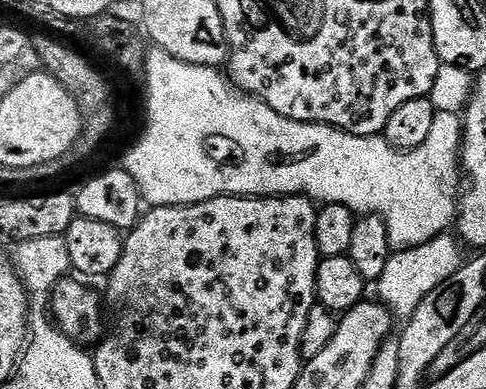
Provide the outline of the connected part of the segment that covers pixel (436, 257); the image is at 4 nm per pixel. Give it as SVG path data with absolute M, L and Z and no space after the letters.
M450 233L439 234L431 241L392 253L385 270L375 283L378 299L393 315L394 321L405 324L413 312L420 306L421 300L445 280L451 279L460 270L465 261L460 241Z

